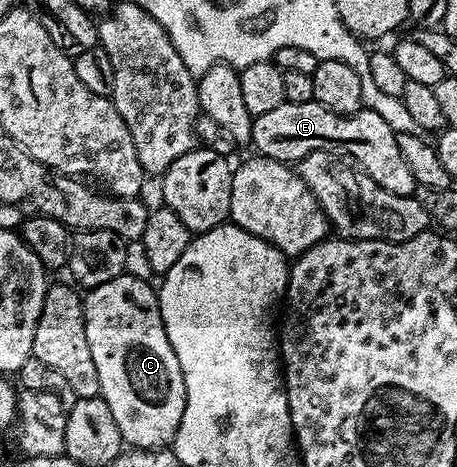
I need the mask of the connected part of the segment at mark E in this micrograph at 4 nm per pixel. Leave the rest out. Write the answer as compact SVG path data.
M316 101L305 104L283 102L281 108L272 108L270 112L252 118L250 145L256 146L262 157L288 164L297 164L313 152L337 154L360 167L374 182L381 184L381 188L397 196L411 196L417 187L409 164L401 157L401 148L397 148L395 136L395 130L389 128L377 112L366 108L356 114L334 114Z

